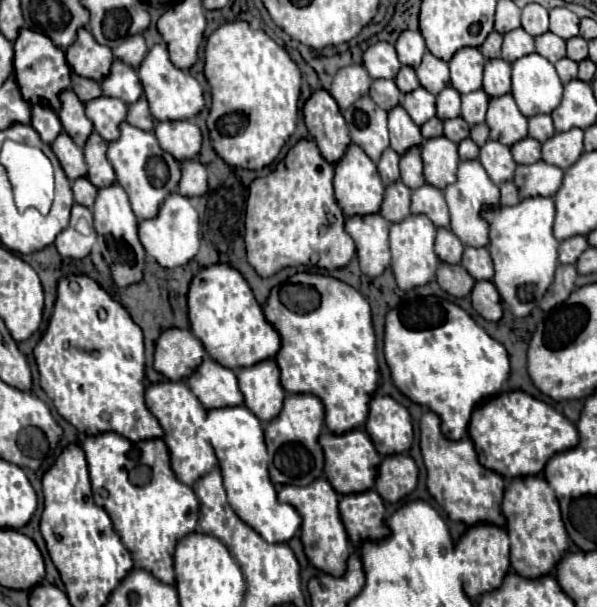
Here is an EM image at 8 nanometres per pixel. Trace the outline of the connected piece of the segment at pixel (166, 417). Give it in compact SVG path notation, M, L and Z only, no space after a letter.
M173 380L149 384L145 390L145 404L151 410L151 414L159 420L165 432L163 440L169 446L171 466L175 476L183 484L193 486L203 474L209 474L217 466L217 456L213 452L213 446L201 434L201 424L205 422L207 410L199 406L199 400L195 398L195 394L191 394L191 390L187 390L185 382L173 382Z

